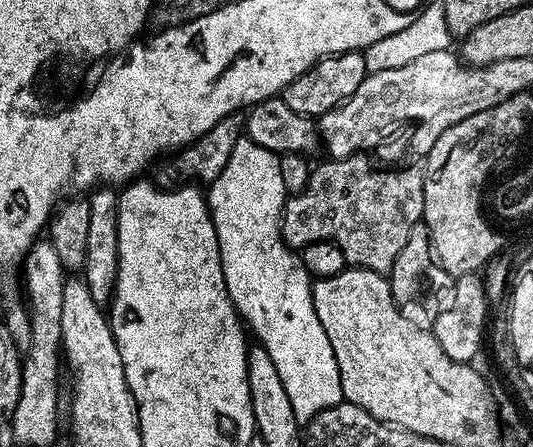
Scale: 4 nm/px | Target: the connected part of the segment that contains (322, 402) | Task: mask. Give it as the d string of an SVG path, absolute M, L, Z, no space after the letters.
M241 138L236 142L224 172L209 185L208 203L210 217L216 226L216 238L220 242L220 258L230 301L237 308L239 317L258 335L257 341L268 350L272 362L276 362L280 382L284 382L284 390L288 390L296 418L299 422L309 422L324 410L343 403L344 397L332 342L328 342L328 334L324 334L324 326L320 326L320 318L316 318L310 271L303 266L301 255L282 241L282 208L288 193L281 177L279 157L272 150Z

